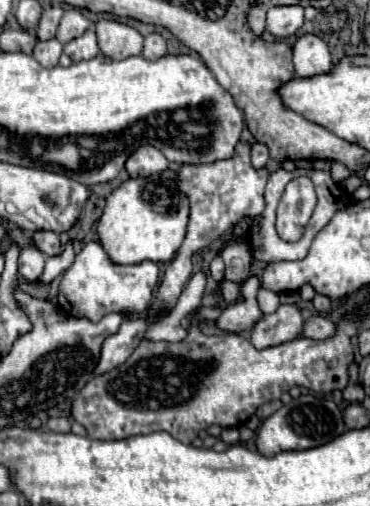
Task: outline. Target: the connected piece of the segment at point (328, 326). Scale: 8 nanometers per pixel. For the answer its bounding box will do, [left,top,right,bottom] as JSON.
[303,315,335,339]

